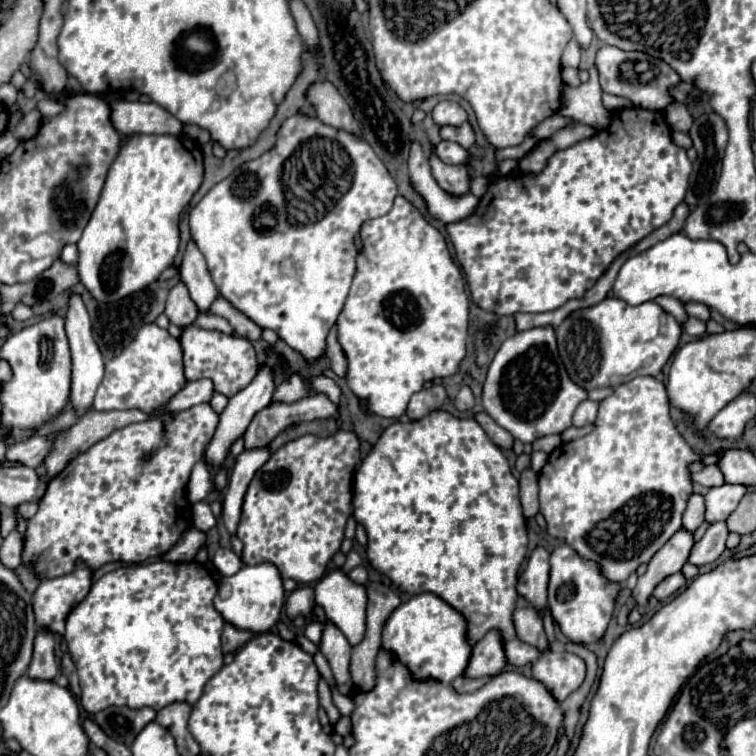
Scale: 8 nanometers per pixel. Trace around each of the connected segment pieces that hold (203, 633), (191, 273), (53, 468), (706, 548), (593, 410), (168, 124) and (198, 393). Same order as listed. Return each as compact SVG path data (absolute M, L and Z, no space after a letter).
M155 561L149 565L119 567L93 583L89 595L69 613L67 631L63 635L69 655L77 667L83 689L81 703L85 711L95 715L111 705L129 709L153 707L159 711L161 707L177 701L189 705L197 703L203 695L205 683L223 667L221 631L225 621L213 607L215 595L217 583L197 561Z
M189 241L189 245L187 245L179 275L187 287L193 303L197 305L197 311L209 313L213 299L219 297L219 291L217 291L217 285L213 283L213 279L209 275L205 257L201 255L201 251L197 249L197 245L193 241Z
M125 409L125 411L87 411L79 423L65 429L57 441L49 457L45 459L45 467L49 477L55 477L71 459L75 459L79 453L87 451L97 441L105 439L115 429L121 429L131 423L139 423L149 419L151 415L141 409Z
M723 521L719 523L711 523L705 531L705 535L695 541L691 555L689 555L689 563L701 567L701 565L709 565L715 563L721 553L725 551L725 539L727 539L727 525Z
M587 399L577 407L577 411L573 415L573 425L575 427L585 427L589 423L595 423L595 419L597 419L597 401Z
M107 99L113 111L113 127L121 135L135 135L135 133L155 133L155 135L179 135L181 121L177 121L171 113L167 113L161 105L149 101L125 101L125 99Z
M199 379L199 381L193 381L193 383L187 383L177 395L173 395L169 399L169 403L159 409L157 413L177 413L177 411L183 411L183 409L189 409L193 405L199 405L199 403L205 403L209 401L213 395L213 383L209 379Z

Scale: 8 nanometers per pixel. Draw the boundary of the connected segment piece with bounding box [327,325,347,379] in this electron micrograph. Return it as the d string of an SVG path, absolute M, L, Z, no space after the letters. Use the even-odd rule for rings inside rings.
M333 325L333 329L327 335L327 357L331 361L331 369L335 371L335 375L345 379L347 363L345 363L345 355L341 351L341 345L337 343L337 325Z

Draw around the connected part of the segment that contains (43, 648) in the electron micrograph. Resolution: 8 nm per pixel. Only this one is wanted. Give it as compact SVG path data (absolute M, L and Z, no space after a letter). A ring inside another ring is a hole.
M37 631L35 637L35 649L33 649L33 659L27 669L27 675L31 679L41 679L41 681L53 681L55 675L59 673L59 667L55 663L55 653L53 653L53 635L49 631Z

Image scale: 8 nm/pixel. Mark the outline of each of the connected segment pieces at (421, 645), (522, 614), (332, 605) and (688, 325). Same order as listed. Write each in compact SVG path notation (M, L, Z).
M419 593L407 603L401 603L385 623L383 649L405 665L415 681L451 683L463 675L471 645L465 641L465 619L433 593Z
M519 605L513 613L513 621L515 621L517 637L521 641L529 643L531 647L537 647L539 651L549 649L549 641L547 641L545 631L543 631L543 621L537 617L537 613L531 607Z
M337 567L317 581L315 601L323 607L327 621L345 631L345 637L353 647L365 639L367 591L363 585L353 583L349 575Z
M687 317L687 321L683 323L683 329L685 329L689 335L693 335L693 337L705 335L705 323L699 321L697 317Z

